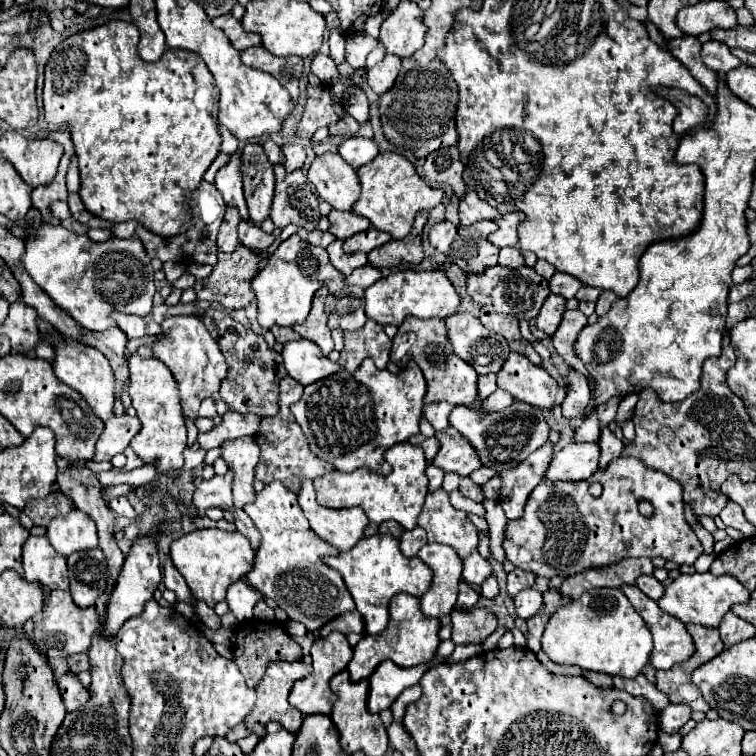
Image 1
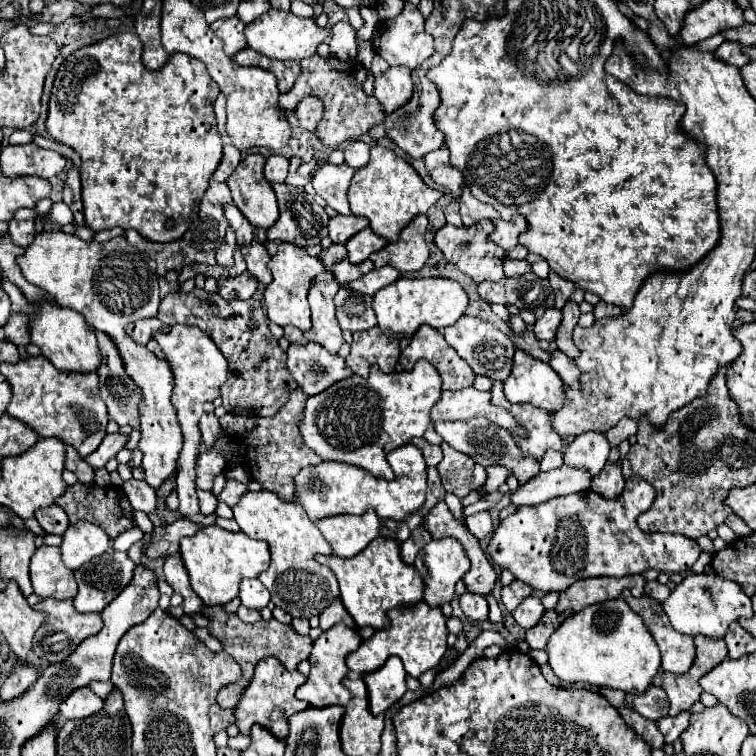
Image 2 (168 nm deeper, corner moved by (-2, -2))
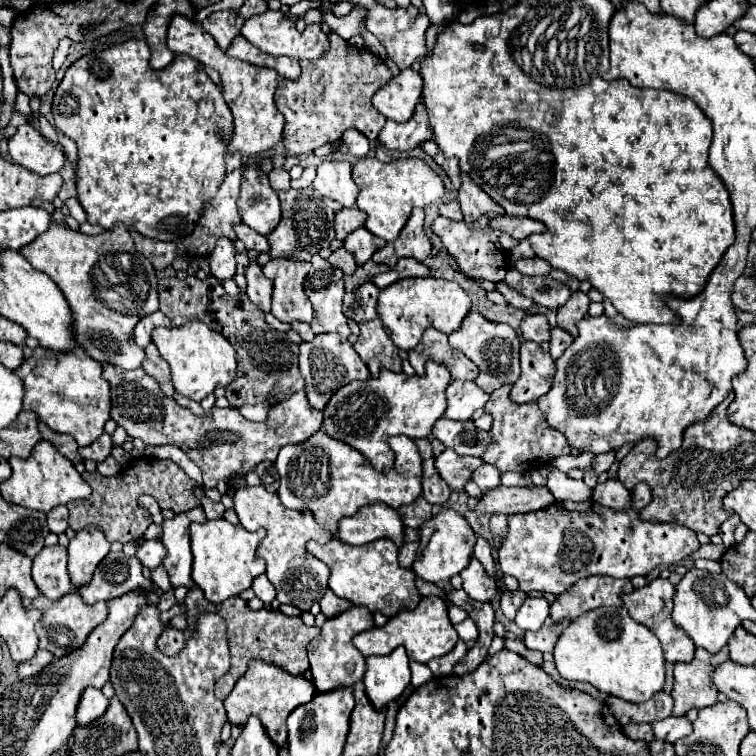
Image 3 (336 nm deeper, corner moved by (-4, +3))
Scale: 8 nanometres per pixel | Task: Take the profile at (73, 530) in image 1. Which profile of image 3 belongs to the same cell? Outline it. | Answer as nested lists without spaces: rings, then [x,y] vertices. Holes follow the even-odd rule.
[[[84,527],[68,545],[68,573],[74,589],[90,583],[98,563],[110,553],[110,543],[98,527]]]

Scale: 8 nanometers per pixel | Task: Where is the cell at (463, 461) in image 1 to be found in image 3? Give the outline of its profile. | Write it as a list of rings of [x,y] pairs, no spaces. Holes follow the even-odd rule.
[[[446,449],[440,457],[436,457],[438,475],[448,483],[452,489],[464,489],[470,481],[474,469],[478,469],[484,461],[480,457],[464,457],[452,449]]]

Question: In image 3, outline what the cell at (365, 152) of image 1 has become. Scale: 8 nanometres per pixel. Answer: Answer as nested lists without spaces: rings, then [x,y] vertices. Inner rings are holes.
[[[348,129],[342,135],[342,143],[348,147],[348,151],[356,157],[366,157],[370,151],[370,141],[356,129]]]

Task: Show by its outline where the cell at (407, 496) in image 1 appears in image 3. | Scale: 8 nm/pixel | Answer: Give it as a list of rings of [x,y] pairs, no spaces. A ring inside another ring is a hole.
[[[316,431],[308,443],[296,443],[280,449],[274,463],[280,475],[278,497],[290,509],[312,511],[316,523],[334,535],[342,517],[354,515],[368,503],[382,501],[398,509],[402,505],[410,505],[422,493],[422,459],[414,441],[410,437],[394,437],[394,453],[394,467],[386,475],[380,475],[370,467],[368,459],[360,455],[360,451],[340,443],[340,439],[334,439],[324,431]]]

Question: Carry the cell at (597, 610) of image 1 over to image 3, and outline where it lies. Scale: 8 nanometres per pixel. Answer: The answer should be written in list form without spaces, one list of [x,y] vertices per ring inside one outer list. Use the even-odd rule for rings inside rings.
[[[600,607],[580,615],[560,635],[554,649],[556,669],[566,681],[590,683],[628,703],[644,703],[664,687],[664,653],[660,641],[636,623],[626,607]]]

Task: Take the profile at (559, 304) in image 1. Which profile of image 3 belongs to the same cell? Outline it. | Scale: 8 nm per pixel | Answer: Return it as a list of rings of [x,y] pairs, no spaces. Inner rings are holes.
[[[526,315],[520,323],[520,331],[524,341],[534,341],[538,345],[550,341],[550,323],[544,315]]]

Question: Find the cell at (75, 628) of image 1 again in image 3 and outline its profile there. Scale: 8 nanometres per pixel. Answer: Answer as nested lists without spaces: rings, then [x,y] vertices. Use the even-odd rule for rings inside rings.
[[[70,591],[68,595],[64,595],[58,601],[52,601],[52,599],[44,597],[44,595],[38,595],[32,601],[32,605],[42,611],[42,619],[36,623],[40,649],[46,649],[46,651],[54,653],[56,657],[64,657],[64,655],[76,651],[78,647],[82,647],[84,641],[88,639],[90,631],[94,627],[98,627],[100,623],[104,623],[106,617],[108,617],[108,603],[106,601],[98,601],[94,605],[86,605],[76,591]]]

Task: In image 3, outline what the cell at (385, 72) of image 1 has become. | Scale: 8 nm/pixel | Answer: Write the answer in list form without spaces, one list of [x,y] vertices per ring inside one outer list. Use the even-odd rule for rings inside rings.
[[[404,69],[392,79],[392,83],[384,85],[374,95],[372,103],[386,119],[406,123],[406,119],[414,115],[414,109],[422,95],[422,87],[422,77],[412,69]]]

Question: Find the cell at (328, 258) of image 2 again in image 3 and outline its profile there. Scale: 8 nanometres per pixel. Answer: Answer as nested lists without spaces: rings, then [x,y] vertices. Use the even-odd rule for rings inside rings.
[[[342,247],[342,249],[338,249],[338,251],[334,251],[332,255],[330,255],[330,259],[328,259],[334,267],[338,267],[338,269],[342,269],[346,275],[352,275],[354,271],[356,271],[356,261],[352,259],[352,255]]]

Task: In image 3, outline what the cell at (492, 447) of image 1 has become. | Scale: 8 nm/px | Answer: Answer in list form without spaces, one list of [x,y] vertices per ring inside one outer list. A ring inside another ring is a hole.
[[[442,417],[432,429],[432,437],[444,443],[444,447],[454,449],[458,455],[480,457],[490,441],[490,433],[474,427],[472,421],[450,421]]]

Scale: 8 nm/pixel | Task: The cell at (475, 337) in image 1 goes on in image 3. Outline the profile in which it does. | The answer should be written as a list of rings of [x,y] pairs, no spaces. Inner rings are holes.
[[[468,313],[466,319],[462,321],[460,329],[454,331],[448,337],[448,343],[462,351],[470,361],[474,361],[478,365],[480,371],[498,377],[500,381],[508,381],[508,383],[516,383],[516,379],[520,377],[520,361],[518,361],[518,349],[520,349],[520,337],[516,335],[516,331],[506,325],[506,323],[492,323],[488,319],[484,319],[480,313]]]

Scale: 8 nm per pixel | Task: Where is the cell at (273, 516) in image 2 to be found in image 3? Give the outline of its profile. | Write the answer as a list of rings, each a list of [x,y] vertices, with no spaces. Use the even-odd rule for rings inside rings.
[[[240,487],[234,493],[234,509],[240,517],[244,529],[266,529],[266,537],[258,545],[258,557],[266,561],[266,575],[270,583],[276,587],[276,599],[280,603],[296,605],[302,611],[310,611],[314,603],[320,601],[324,591],[328,589],[328,565],[320,559],[306,553],[306,543],[310,539],[318,543],[328,543],[332,533],[324,531],[312,517],[310,511],[288,509],[280,503],[278,495],[268,491],[266,487]]]

